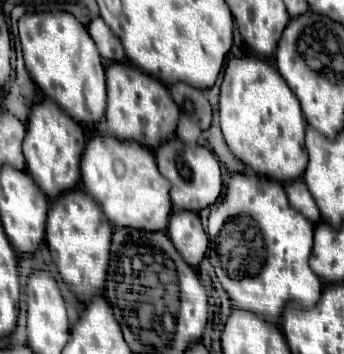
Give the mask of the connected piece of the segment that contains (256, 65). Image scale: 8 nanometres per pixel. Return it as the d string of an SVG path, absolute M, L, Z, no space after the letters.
M252 55L241 58L233 58L228 61L220 90L220 128L224 134L224 140L230 148L230 152L250 170L256 174L262 174L270 180L278 182L290 182L298 180L308 164L308 156L304 150L304 132L306 132L306 120L302 120L302 108L298 104L298 98L294 92L290 92L286 80L278 76L278 70L272 62L260 60Z

